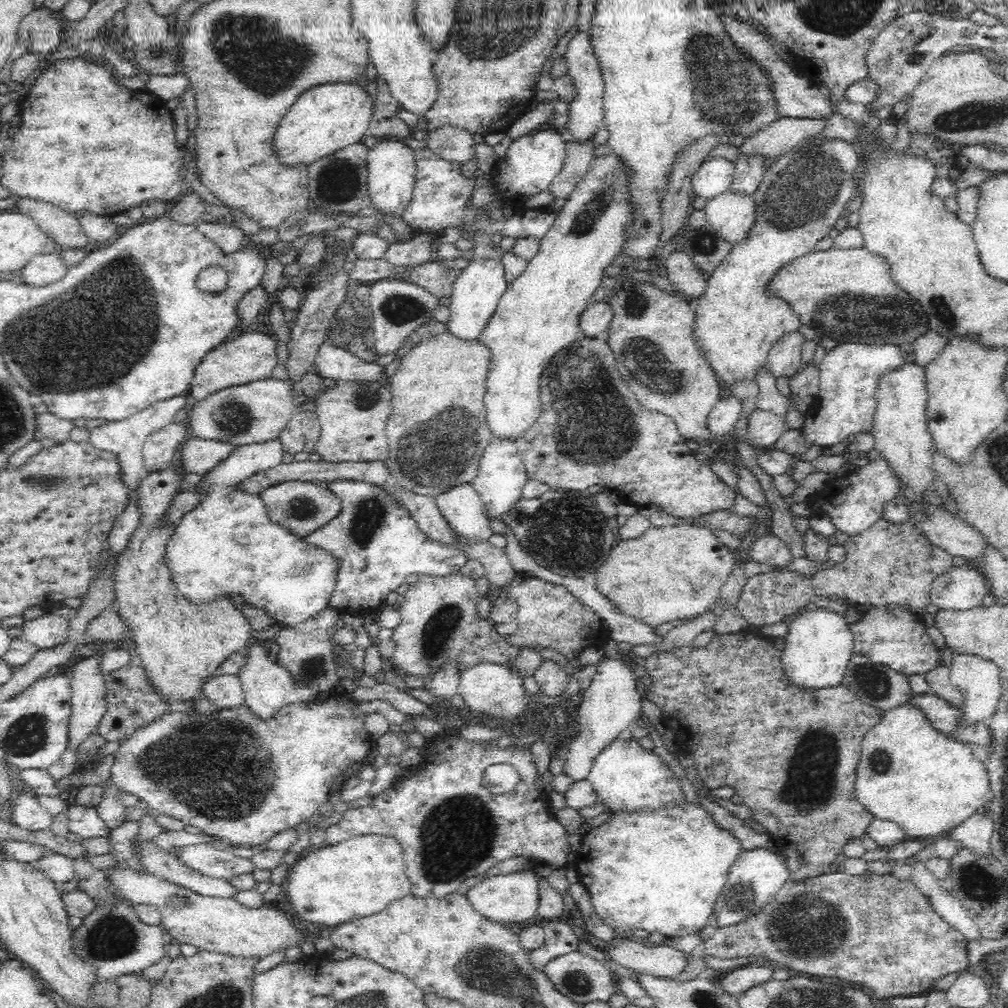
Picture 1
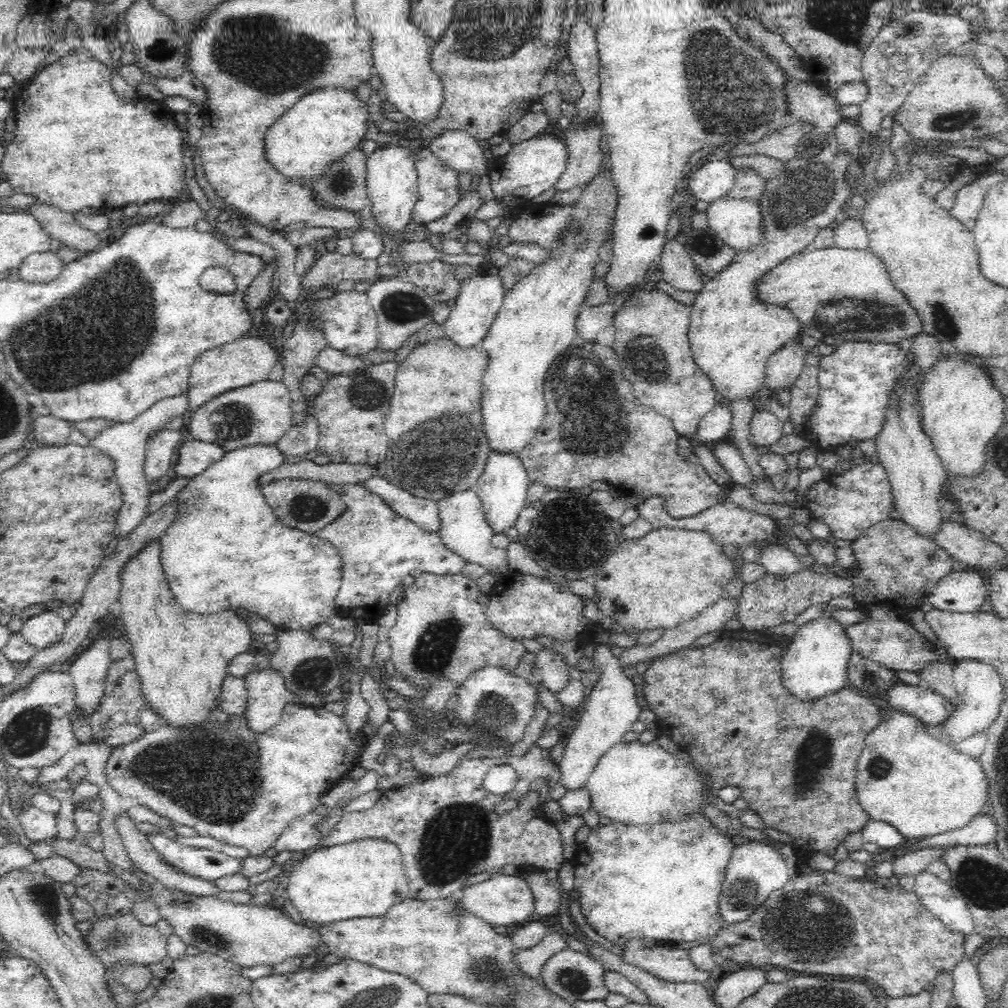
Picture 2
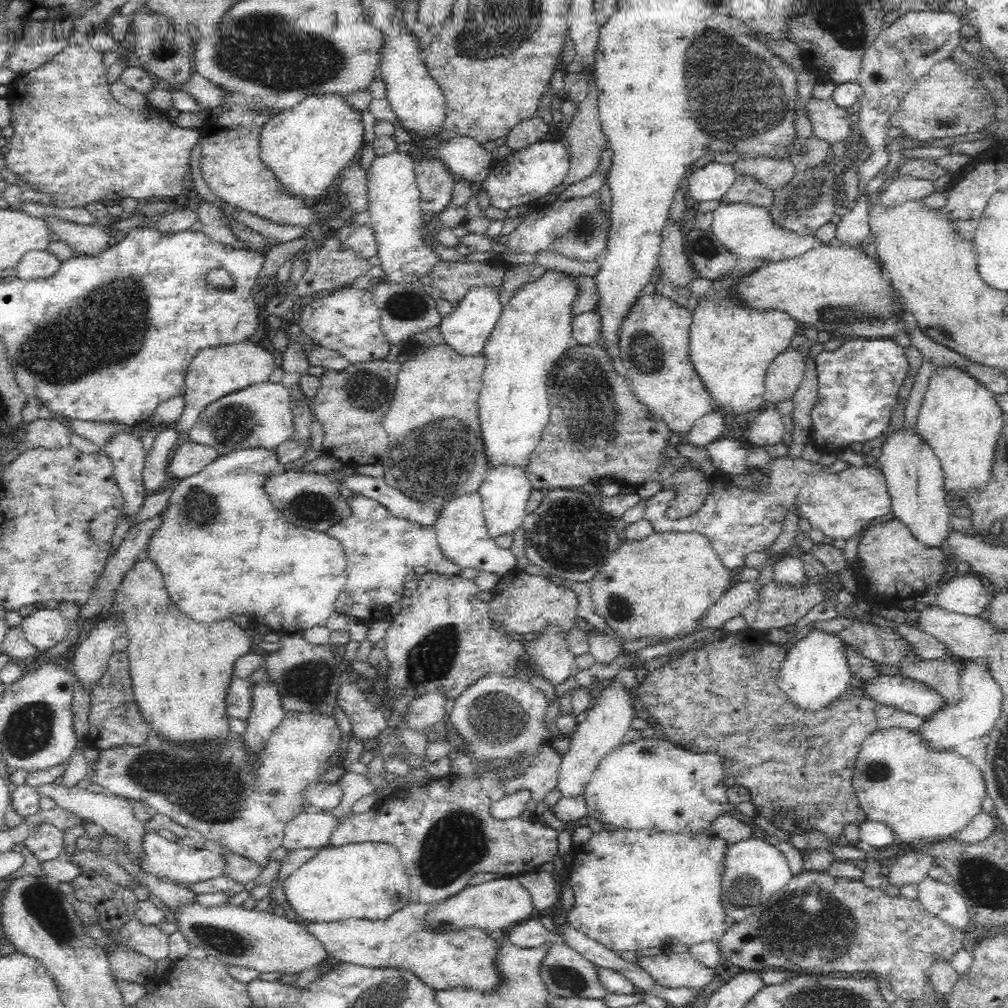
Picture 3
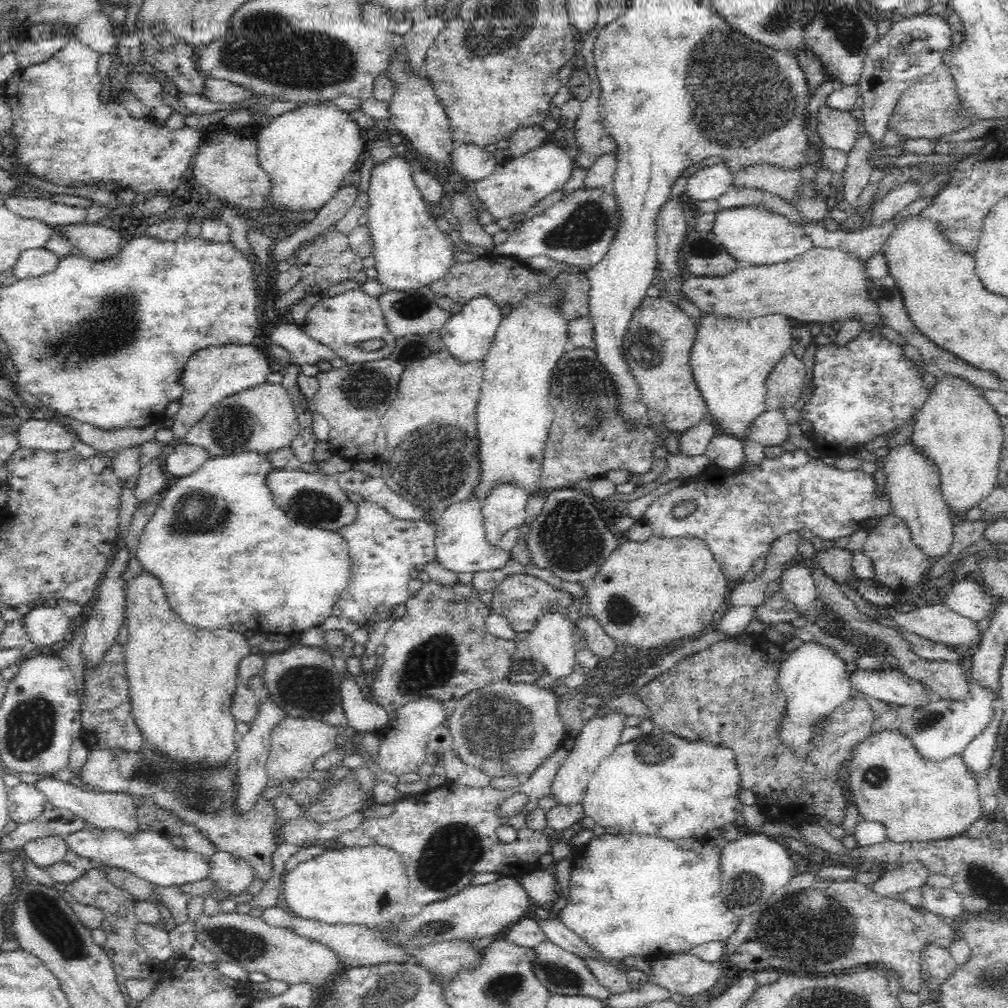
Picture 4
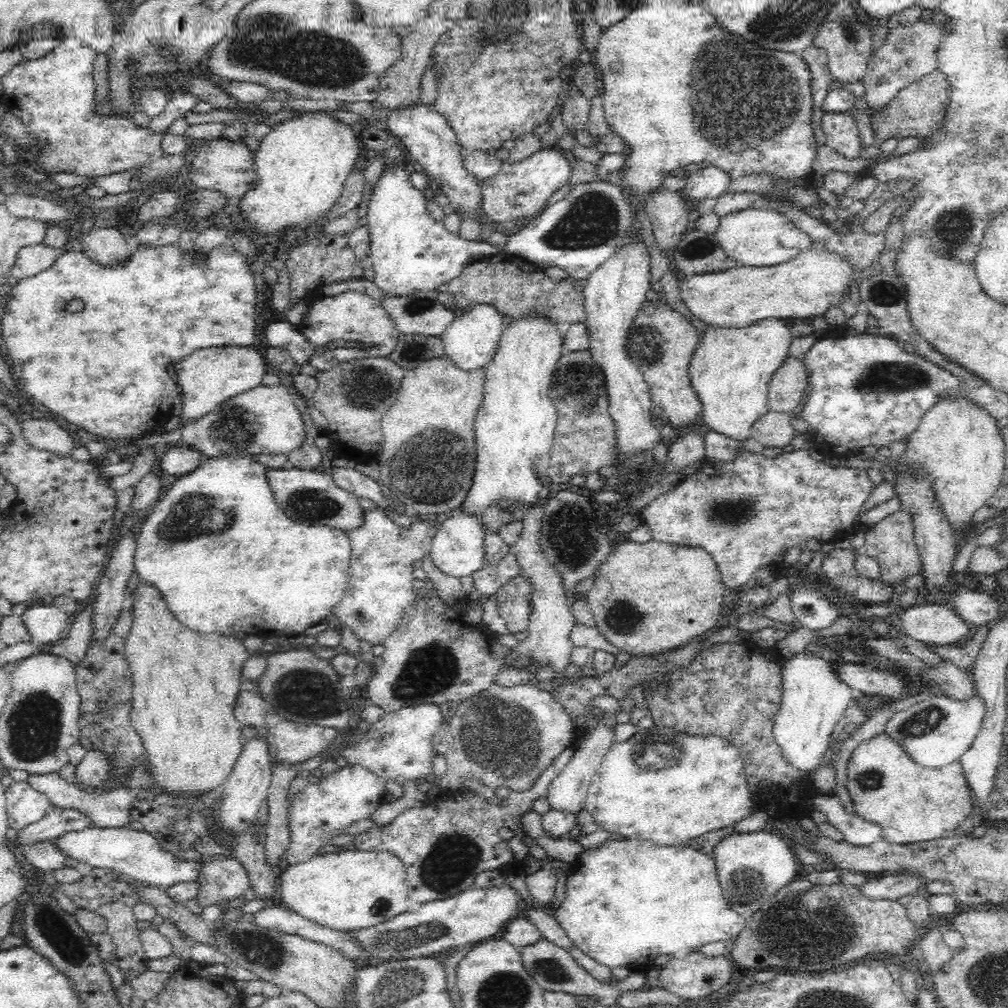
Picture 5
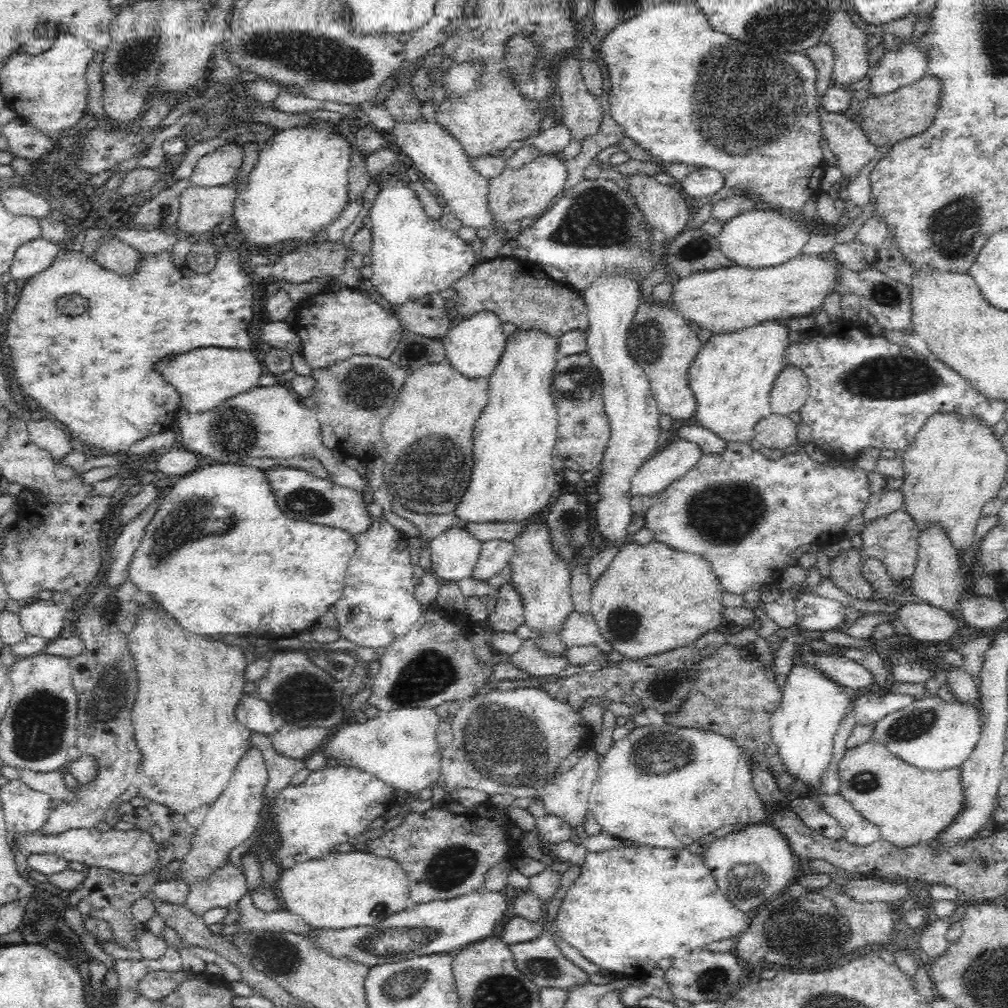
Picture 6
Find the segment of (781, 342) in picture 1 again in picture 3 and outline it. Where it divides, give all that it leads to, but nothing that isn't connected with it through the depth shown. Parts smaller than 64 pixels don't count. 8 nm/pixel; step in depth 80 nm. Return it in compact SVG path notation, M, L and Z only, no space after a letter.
M788 347L768 365L763 398L774 407L782 400L791 399L805 373L805 356L794 347Z

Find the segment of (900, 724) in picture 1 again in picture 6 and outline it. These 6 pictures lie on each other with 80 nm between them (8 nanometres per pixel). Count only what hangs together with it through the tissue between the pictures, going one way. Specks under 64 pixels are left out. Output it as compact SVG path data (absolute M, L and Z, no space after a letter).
M874 739L845 750L838 772L839 793L863 818L878 826L882 839L900 848L938 839L963 812L964 790L958 766L939 771L921 769Z

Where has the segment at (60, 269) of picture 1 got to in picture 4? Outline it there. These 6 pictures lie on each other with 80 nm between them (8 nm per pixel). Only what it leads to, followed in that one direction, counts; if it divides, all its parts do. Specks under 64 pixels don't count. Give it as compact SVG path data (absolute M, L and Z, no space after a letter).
M46 248L26 250L20 254L13 266L13 279L38 278L42 274L54 272L59 259L58 256Z

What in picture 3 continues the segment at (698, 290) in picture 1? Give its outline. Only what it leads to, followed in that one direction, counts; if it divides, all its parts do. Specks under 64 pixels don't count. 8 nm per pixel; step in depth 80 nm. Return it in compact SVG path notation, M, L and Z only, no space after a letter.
M666 220L657 266L678 288L689 288L697 277L682 245L684 236L681 221Z

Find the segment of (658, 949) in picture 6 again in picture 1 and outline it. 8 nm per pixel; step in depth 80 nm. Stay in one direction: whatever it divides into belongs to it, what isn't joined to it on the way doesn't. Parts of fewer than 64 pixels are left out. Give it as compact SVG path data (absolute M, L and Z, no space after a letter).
M688 801L681 803L671 803L670 805L660 805L658 808L641 808L633 811L625 810L614 814L608 818L608 822L604 822L602 826L590 829L582 838L580 848L577 849L574 865L577 869L579 882L584 885L590 895L592 907L600 919L606 925L612 927L618 937L631 936L634 929L642 929L653 934L655 932L666 937L673 937L674 935L684 936L690 933L705 935L708 931L708 920L713 918L713 906L722 892L723 886L726 884L728 874L731 866L736 862L738 856L744 852L740 840L734 836L734 832L720 828L714 818L698 804L692 804Z

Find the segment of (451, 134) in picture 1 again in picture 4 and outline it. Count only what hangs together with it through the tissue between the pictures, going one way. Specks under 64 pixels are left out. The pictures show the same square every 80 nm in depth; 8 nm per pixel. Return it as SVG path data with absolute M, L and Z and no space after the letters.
M453 141L449 152L450 165L457 174L472 181L479 181L492 174L499 161L493 153L468 141Z

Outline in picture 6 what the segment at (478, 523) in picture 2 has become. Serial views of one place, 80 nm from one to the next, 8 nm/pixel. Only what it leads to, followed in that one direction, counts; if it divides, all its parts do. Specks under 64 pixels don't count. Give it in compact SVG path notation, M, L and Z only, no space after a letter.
M466 520L446 527L429 542L433 572L438 578L452 582L471 578L482 546L483 543L470 534Z

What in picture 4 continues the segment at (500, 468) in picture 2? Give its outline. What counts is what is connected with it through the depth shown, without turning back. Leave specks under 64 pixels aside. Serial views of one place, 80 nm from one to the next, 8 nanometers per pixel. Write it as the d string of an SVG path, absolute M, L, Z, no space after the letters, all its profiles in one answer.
M504 479L491 484L481 511L486 539L493 546L499 546L507 530L526 523L525 508L530 497L530 491L516 481Z

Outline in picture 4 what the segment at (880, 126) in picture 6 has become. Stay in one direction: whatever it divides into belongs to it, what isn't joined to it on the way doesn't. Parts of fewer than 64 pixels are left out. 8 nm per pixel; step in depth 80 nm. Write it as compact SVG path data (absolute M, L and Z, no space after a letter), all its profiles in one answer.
M941 63L930 72L930 75L920 77L920 80L913 86L910 86L900 96L894 112L891 114L888 129L895 130L898 135L904 136L910 140L932 140L940 139L944 135L960 132L968 128L971 124L978 121L979 118L969 118L964 109L965 102L959 96L959 87L957 80L949 70L947 64Z

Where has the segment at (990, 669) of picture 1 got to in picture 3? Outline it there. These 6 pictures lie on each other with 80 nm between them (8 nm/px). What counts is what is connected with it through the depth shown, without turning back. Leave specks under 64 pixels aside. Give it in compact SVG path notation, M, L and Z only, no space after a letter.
M979 661L961 662L958 683L962 696L961 701L954 706L946 704L940 712L928 718L916 731L936 749L954 748L960 742L988 734L1001 715L1001 685L990 673L986 664Z

